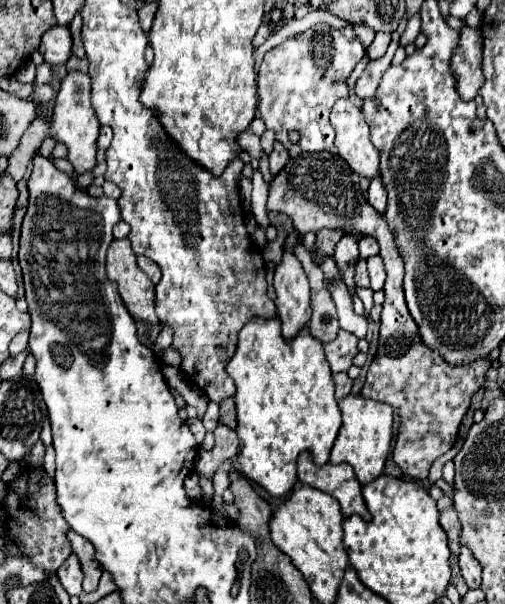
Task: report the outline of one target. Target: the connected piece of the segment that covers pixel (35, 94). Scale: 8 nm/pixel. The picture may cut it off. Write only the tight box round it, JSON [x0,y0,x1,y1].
[30,85,56,103]

